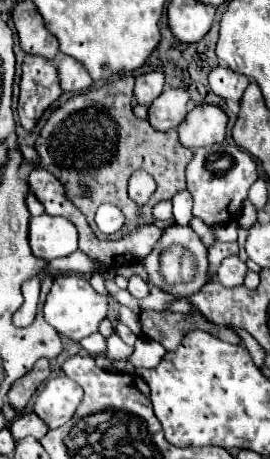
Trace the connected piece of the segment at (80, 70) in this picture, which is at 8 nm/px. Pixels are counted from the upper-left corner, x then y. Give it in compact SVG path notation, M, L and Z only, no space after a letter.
M65 55L57 63L57 71L59 71L59 83L63 91L85 91L93 83L85 67L73 57Z

